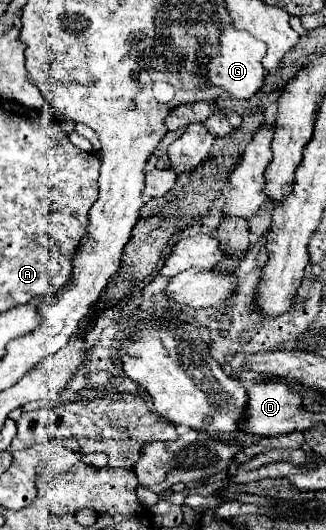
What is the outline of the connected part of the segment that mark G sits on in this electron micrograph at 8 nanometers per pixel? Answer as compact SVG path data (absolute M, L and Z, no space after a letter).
M227 29L219 37L221 47L215 59L211 59L207 67L209 83L225 89L231 97L253 97L265 85L265 69L261 59L265 55L265 43L249 37L249 33L241 33L237 29Z

